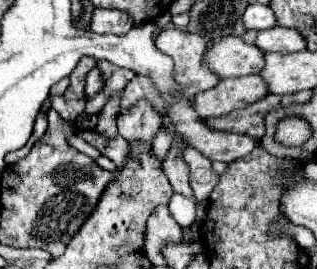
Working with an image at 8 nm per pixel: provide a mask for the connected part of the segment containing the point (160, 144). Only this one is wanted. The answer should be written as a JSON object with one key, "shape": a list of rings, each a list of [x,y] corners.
{"shape":[[[160,128],[158,134],[154,136],[152,148],[154,148],[154,152],[156,152],[156,156],[158,156],[160,160],[164,160],[166,152],[168,152],[168,148],[170,148],[170,144],[172,144],[172,140],[174,140],[174,136],[172,136],[170,132],[166,132],[166,128]]]}

